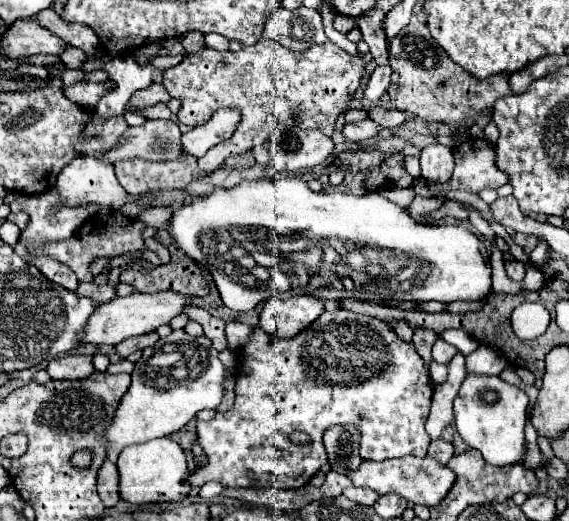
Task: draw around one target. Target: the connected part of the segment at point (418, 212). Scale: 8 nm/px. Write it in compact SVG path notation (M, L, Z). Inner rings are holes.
M416 196L414 204L410 204L406 210L410 212L410 216L416 222L424 222L424 216L428 212L432 212L432 210L438 210L442 204L444 204L444 198L422 198L422 196Z

